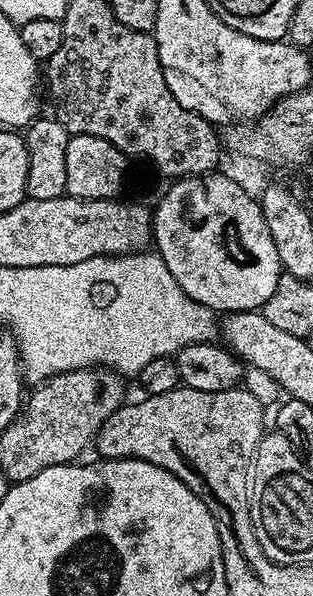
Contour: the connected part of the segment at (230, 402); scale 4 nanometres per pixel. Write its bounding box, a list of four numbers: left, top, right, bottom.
[94,386,266,500]

